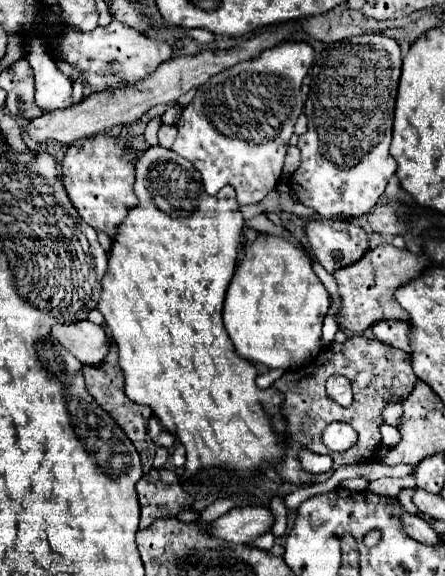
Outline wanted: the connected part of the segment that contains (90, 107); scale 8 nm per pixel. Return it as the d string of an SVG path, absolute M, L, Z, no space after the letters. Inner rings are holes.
M283 26L277 28L273 32L263 32L251 40L241 42L237 48L233 50L205 50L197 56L179 56L179 58L171 58L167 62L163 62L155 72L151 72L147 78L137 80L133 86L127 88L113 88L113 90L105 90L101 94L91 94L89 98L85 98L83 102L79 102L77 106L71 106L67 110L53 110L53 112L45 112L43 116L27 122L27 134L37 142L47 142L50 139L57 140L65 146L73 144L77 138L83 138L83 134L99 134L99 132L109 132L115 126L125 126L125 124L133 124L137 122L149 108L157 106L157 104L175 104L177 98L183 92L189 92L191 88L199 88L201 84L205 84L211 76L215 76L217 72L235 66L237 62L243 60L253 60L255 56L259 56L263 50L279 44L283 38L287 38L291 34L291 26Z

